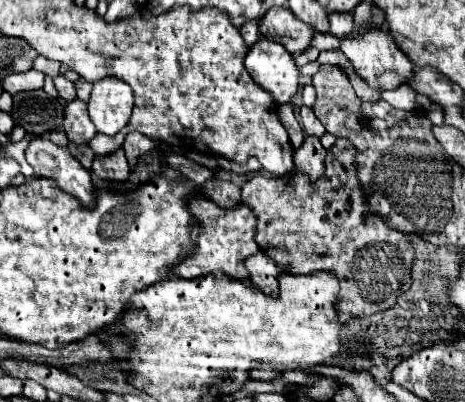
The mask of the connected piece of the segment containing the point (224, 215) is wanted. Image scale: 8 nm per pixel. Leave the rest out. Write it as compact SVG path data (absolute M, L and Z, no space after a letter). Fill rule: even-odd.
M193 198L189 210L199 216L199 240L197 240L197 248L181 262L173 268L175 274L179 274L181 278L197 278L203 274L213 274L213 272L223 272L225 276L237 278L237 280L245 280L249 274L243 266L243 260L255 252L259 252L259 246L255 244L255 214L252 210L240 204L233 209L223 209L216 205L209 198Z

